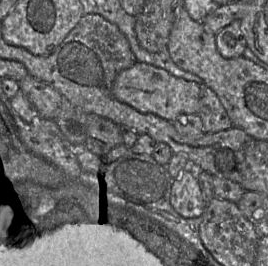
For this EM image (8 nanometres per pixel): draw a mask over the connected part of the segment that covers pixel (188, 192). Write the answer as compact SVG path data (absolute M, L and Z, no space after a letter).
M184 170L174 179L170 202L176 212L183 217L202 216L208 201L204 198L197 173Z

